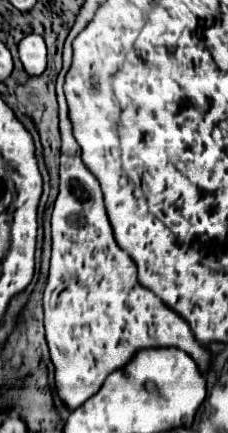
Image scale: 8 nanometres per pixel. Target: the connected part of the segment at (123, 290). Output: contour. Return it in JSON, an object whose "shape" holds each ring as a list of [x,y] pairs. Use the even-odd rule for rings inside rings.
{"shape":[[[60,106],[60,132],[59,192],[52,212],[52,258],[44,290],[44,328],[54,364],[56,394],[68,410],[76,410],[102,388],[112,372],[124,368],[138,350],[158,346],[182,348],[206,376],[212,362],[210,348],[194,340],[182,316],[138,284],[134,260],[116,244],[100,182],[80,156],[66,106]]]}

